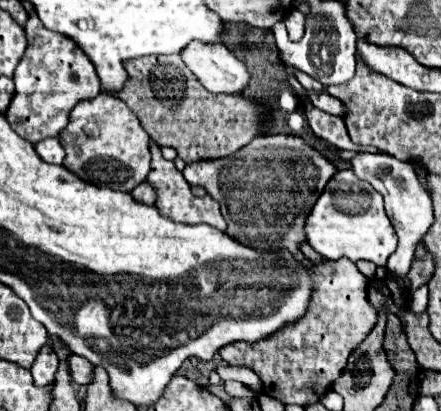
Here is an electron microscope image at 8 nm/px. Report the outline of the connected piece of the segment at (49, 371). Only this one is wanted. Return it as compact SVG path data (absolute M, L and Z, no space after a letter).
M47 344L47 346L39 352L39 356L37 356L37 360L35 360L33 368L31 368L35 386L51 386L51 384L55 382L57 366L59 366L59 360L57 360L55 352L51 352L51 346Z

